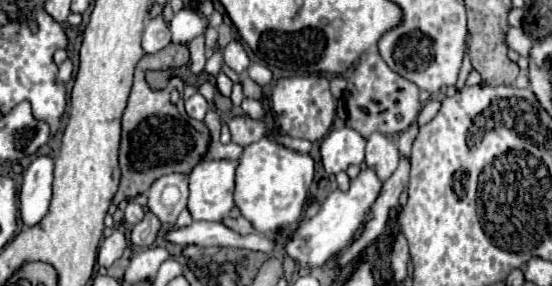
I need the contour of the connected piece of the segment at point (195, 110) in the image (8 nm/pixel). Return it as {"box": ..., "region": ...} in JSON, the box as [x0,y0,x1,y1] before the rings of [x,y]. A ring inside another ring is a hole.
{"box":[185,93,209,121],"region":[[[195,93],[193,97],[189,97],[189,99],[185,101],[185,111],[187,111],[187,115],[189,115],[191,119],[203,121],[205,115],[207,115],[207,111],[209,111],[209,103],[207,103],[207,99],[205,99],[201,93]]]}

